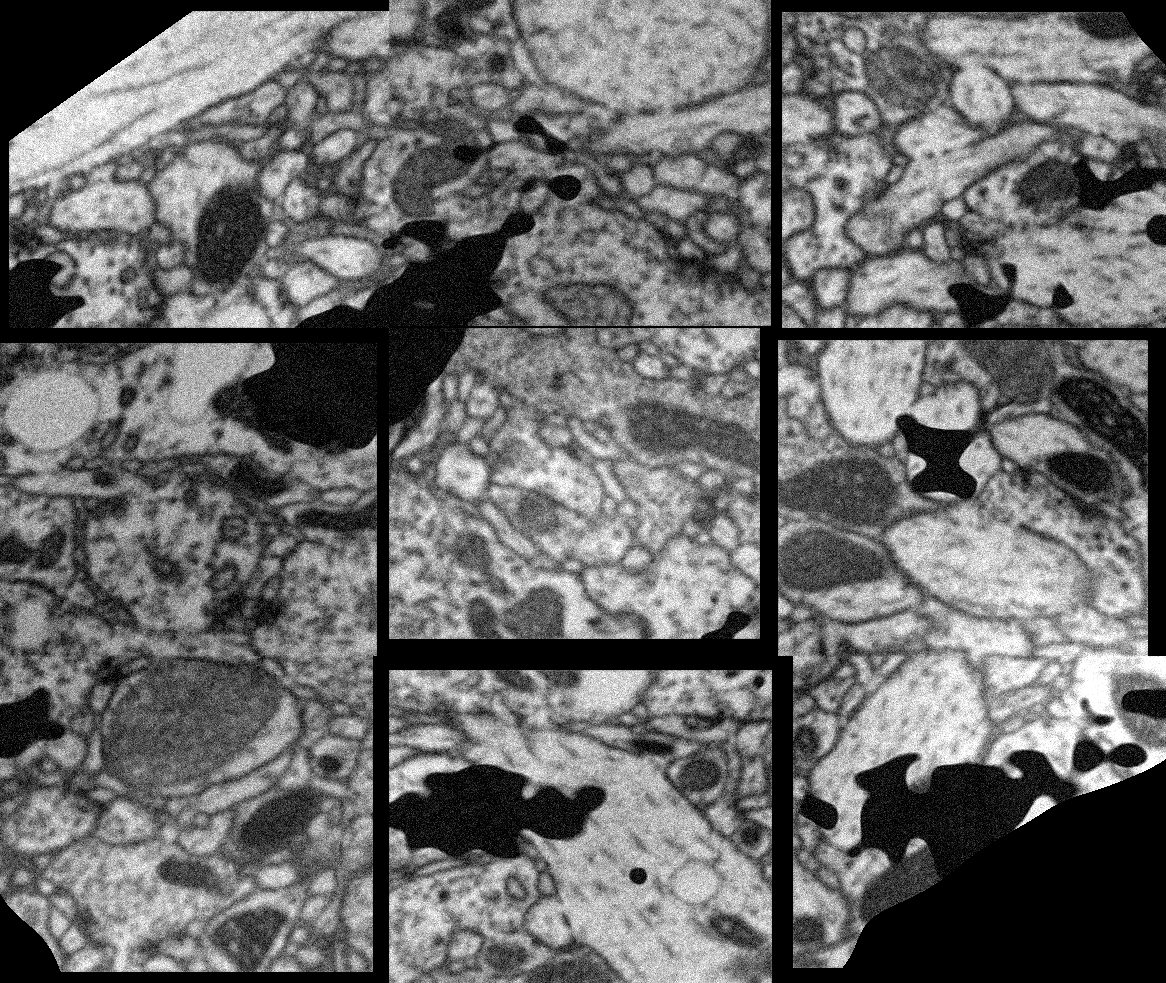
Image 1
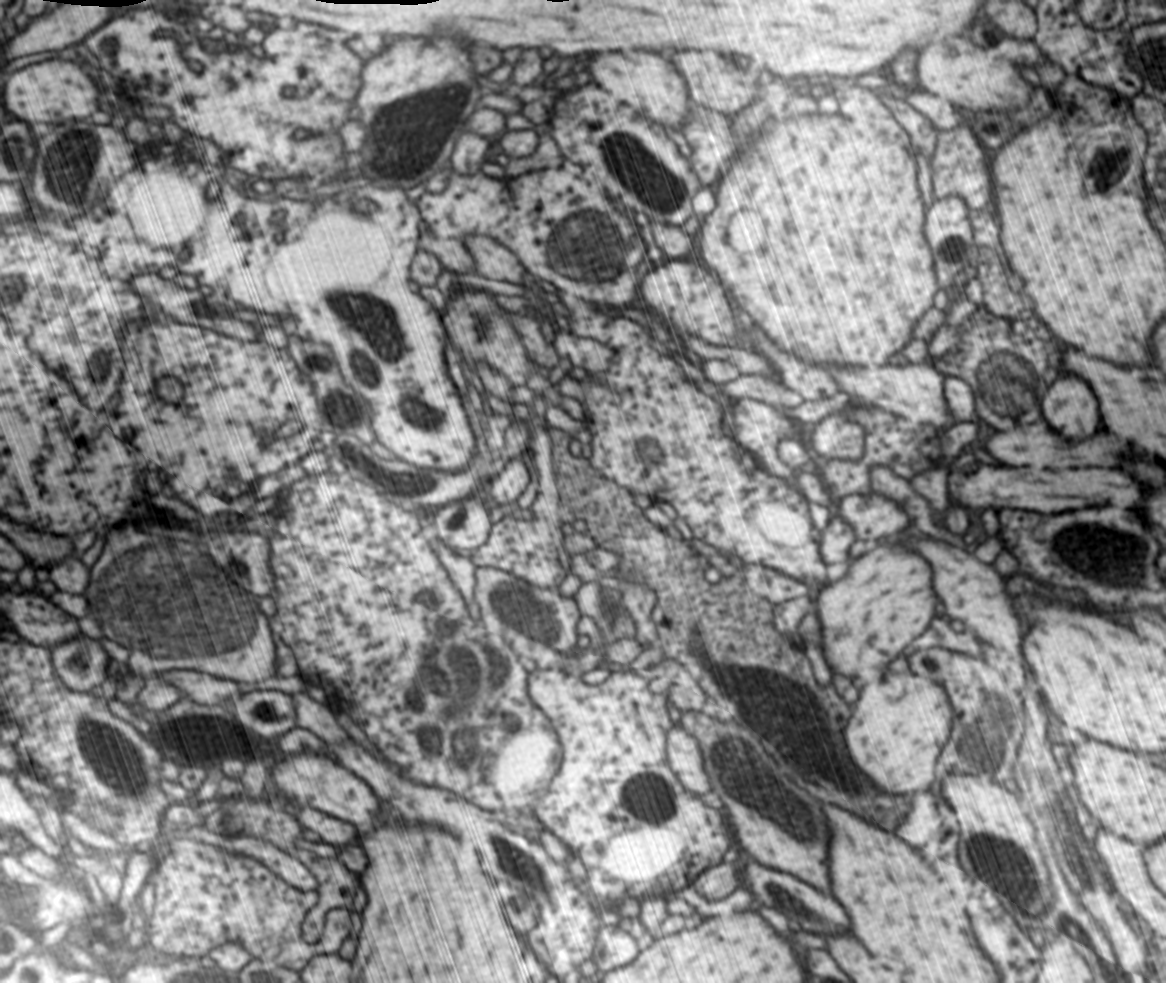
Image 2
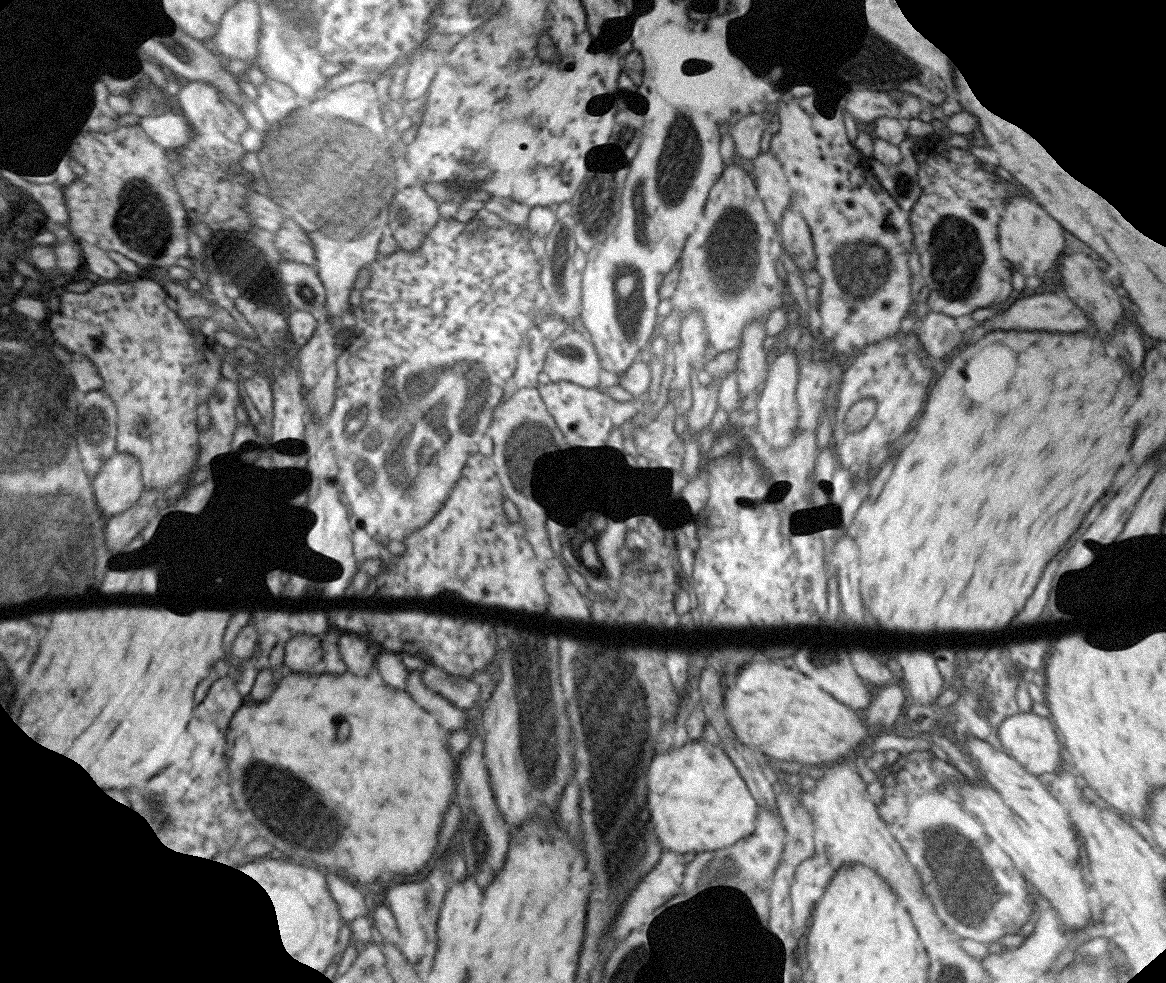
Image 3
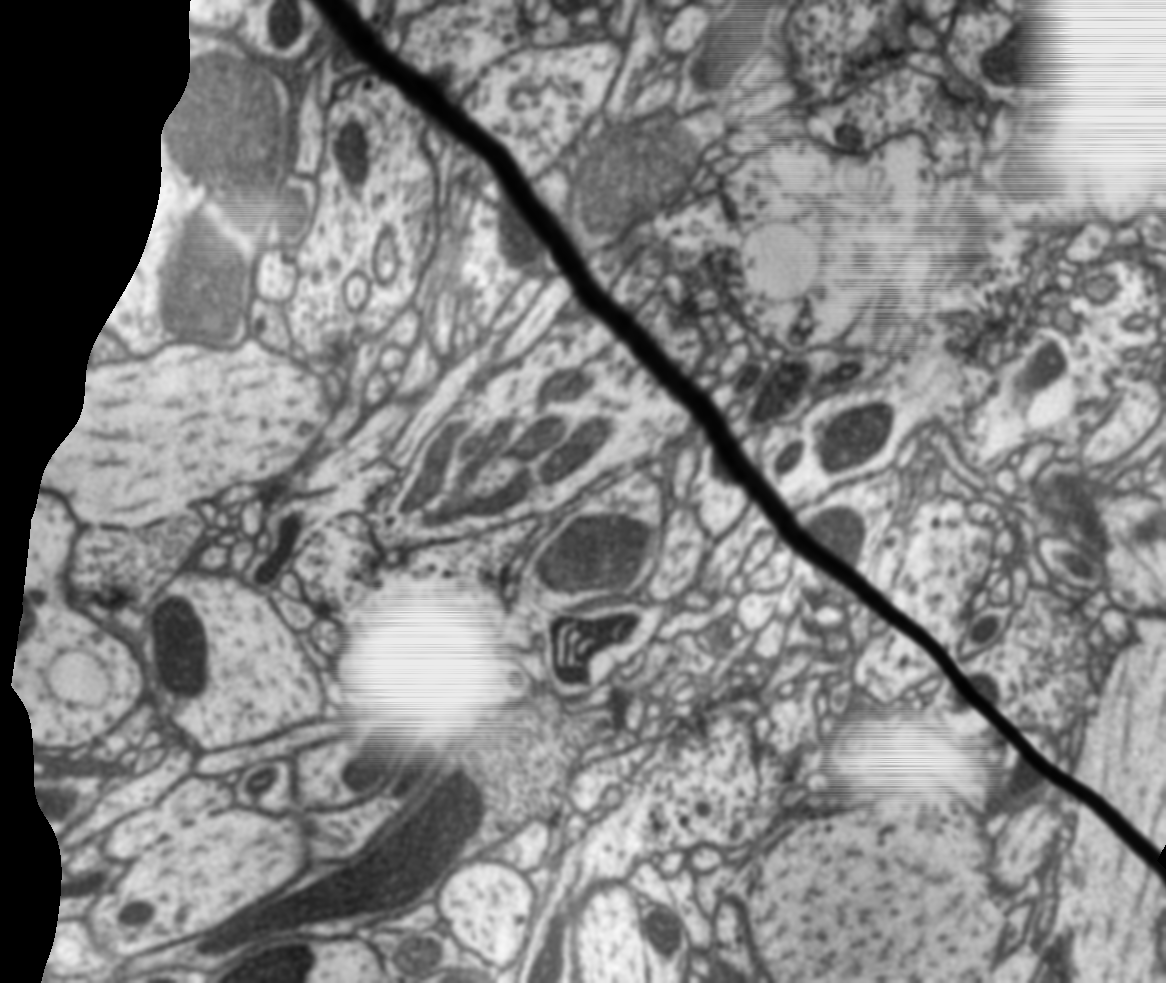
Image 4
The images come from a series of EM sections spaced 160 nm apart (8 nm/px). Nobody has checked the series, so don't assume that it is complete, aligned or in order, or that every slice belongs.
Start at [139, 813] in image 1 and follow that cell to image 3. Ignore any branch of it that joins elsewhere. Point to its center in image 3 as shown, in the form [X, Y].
[170, 132]

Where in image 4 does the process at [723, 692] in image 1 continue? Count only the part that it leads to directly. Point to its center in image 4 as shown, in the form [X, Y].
[447, 584]

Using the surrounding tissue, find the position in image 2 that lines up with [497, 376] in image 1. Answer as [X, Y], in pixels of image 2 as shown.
[530, 481]

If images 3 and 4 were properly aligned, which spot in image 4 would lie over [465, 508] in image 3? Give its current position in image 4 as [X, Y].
[490, 543]

